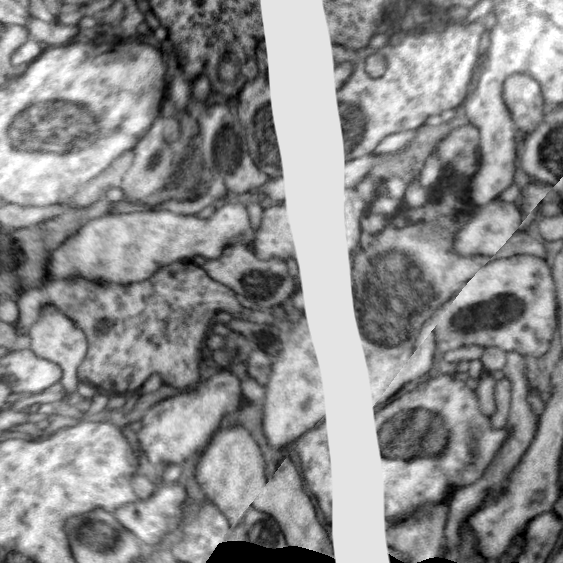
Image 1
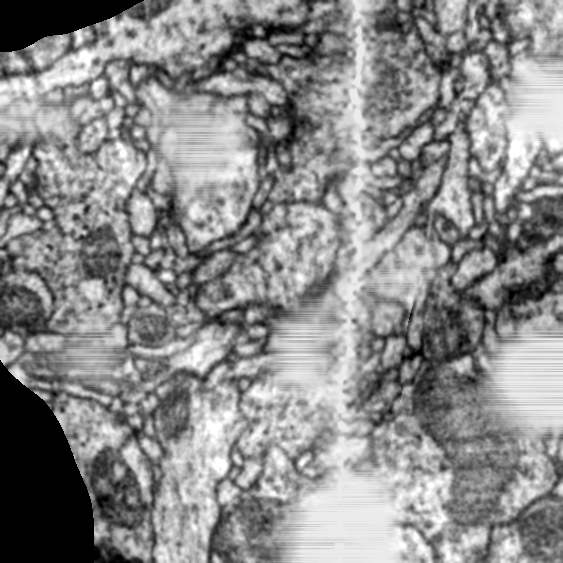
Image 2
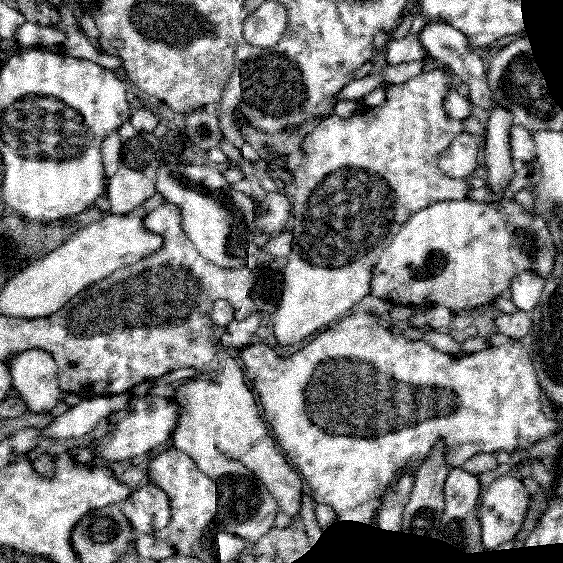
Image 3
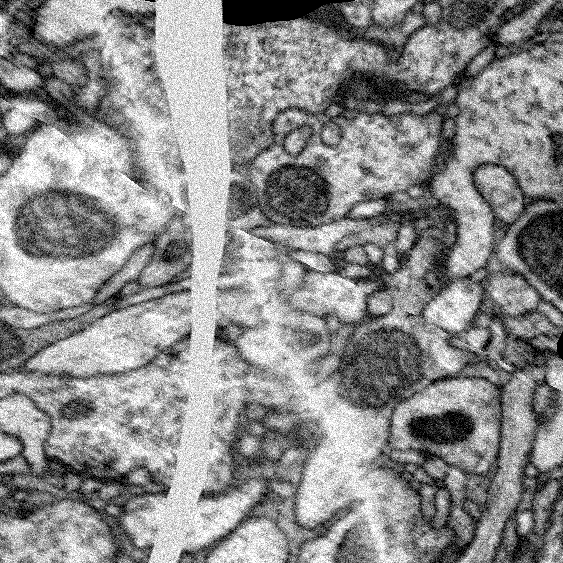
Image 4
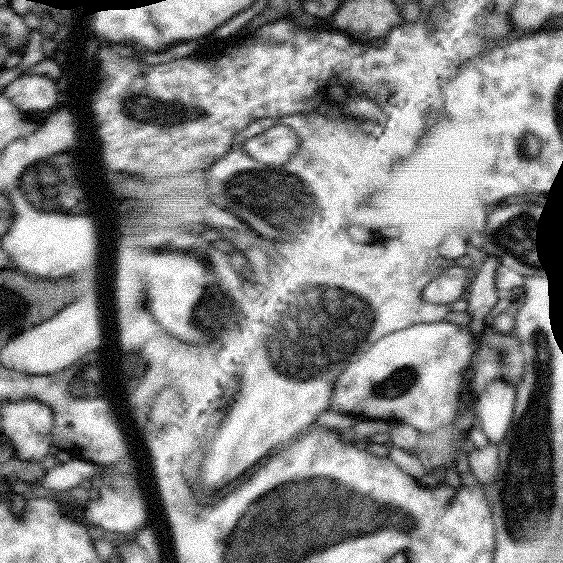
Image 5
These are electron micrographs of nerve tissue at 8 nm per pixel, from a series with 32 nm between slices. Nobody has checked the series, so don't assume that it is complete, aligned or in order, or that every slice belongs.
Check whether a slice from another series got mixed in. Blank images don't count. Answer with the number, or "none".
2

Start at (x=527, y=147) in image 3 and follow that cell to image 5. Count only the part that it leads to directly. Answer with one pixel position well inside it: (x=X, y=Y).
(x=507, y=280)

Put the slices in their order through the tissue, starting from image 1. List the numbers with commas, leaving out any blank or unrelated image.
1, 4, 5, 3

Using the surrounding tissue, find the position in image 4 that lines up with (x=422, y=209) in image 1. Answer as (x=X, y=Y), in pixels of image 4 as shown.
(x=397, y=279)

